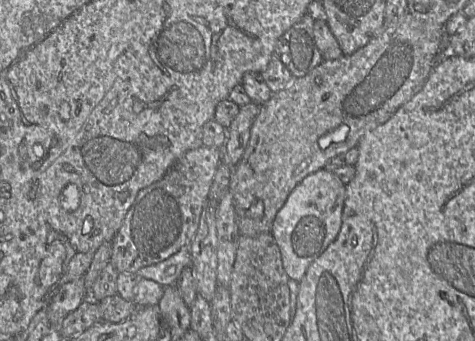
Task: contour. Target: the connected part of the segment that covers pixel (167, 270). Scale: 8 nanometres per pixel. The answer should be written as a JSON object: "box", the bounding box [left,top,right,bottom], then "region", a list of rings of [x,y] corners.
{"box":[137,246,191,287],"region":[[[184,246],[166,260],[140,268],[137,274],[166,287],[176,284],[182,270],[187,266],[191,266],[191,254],[189,247]]]}

